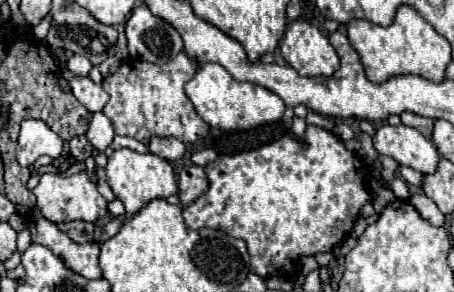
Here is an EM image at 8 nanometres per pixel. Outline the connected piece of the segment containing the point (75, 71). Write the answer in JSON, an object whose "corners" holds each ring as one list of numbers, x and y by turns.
{"corners":[[71,56,69,60,67,60,67,68,69,68,69,72,73,74,73,76,87,76,89,72,91,72,91,68,93,68,93,64,85,58,85,56]]}

